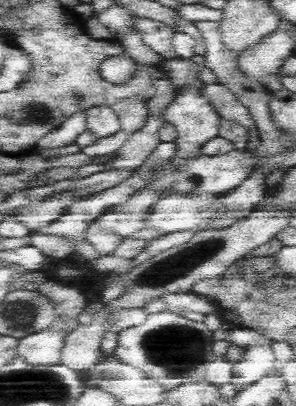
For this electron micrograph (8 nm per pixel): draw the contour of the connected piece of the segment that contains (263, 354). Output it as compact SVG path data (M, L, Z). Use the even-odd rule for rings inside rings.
M267 344L249 346L245 356L239 362L235 362L235 366L233 366L231 384L235 384L237 388L249 386L249 384L257 382L259 378L267 376L273 368L275 368L275 354L273 354L271 346L267 346Z

